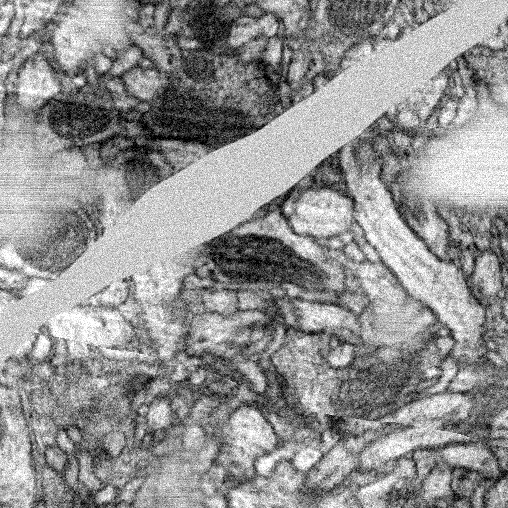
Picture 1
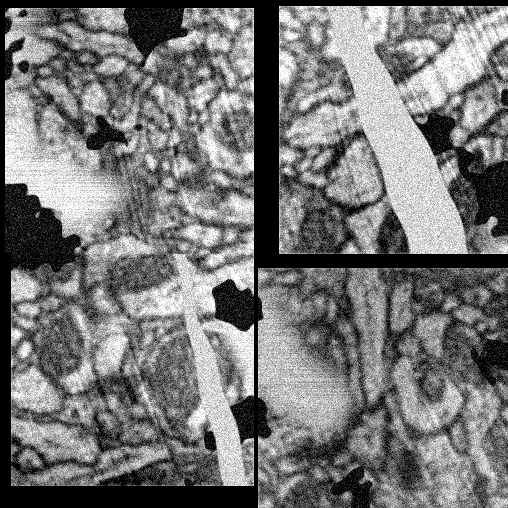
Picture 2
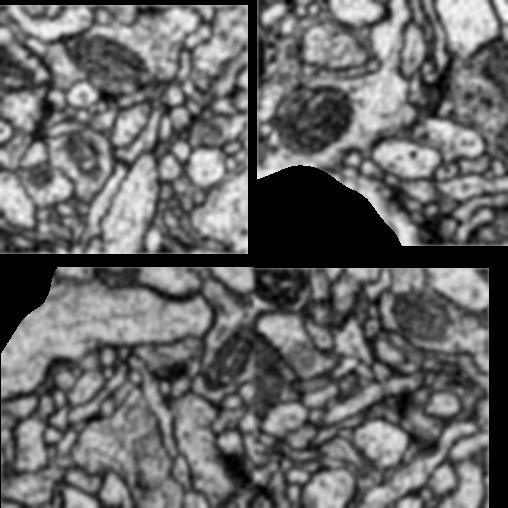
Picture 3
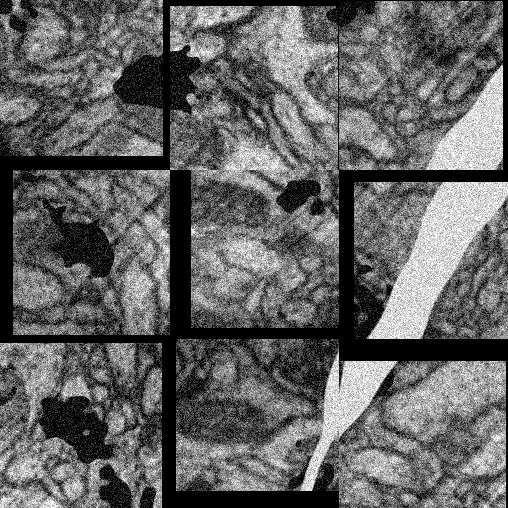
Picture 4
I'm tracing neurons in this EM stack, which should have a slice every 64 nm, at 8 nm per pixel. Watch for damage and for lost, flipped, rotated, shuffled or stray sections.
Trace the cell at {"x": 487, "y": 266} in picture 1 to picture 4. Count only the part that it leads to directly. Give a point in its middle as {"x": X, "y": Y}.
{"x": 489, "y": 298}

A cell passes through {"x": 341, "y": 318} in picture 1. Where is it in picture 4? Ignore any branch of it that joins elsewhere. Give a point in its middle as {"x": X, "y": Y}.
{"x": 248, "y": 253}

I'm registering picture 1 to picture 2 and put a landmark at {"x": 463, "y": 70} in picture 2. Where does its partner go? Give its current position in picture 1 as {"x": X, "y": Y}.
{"x": 406, "y": 269}

